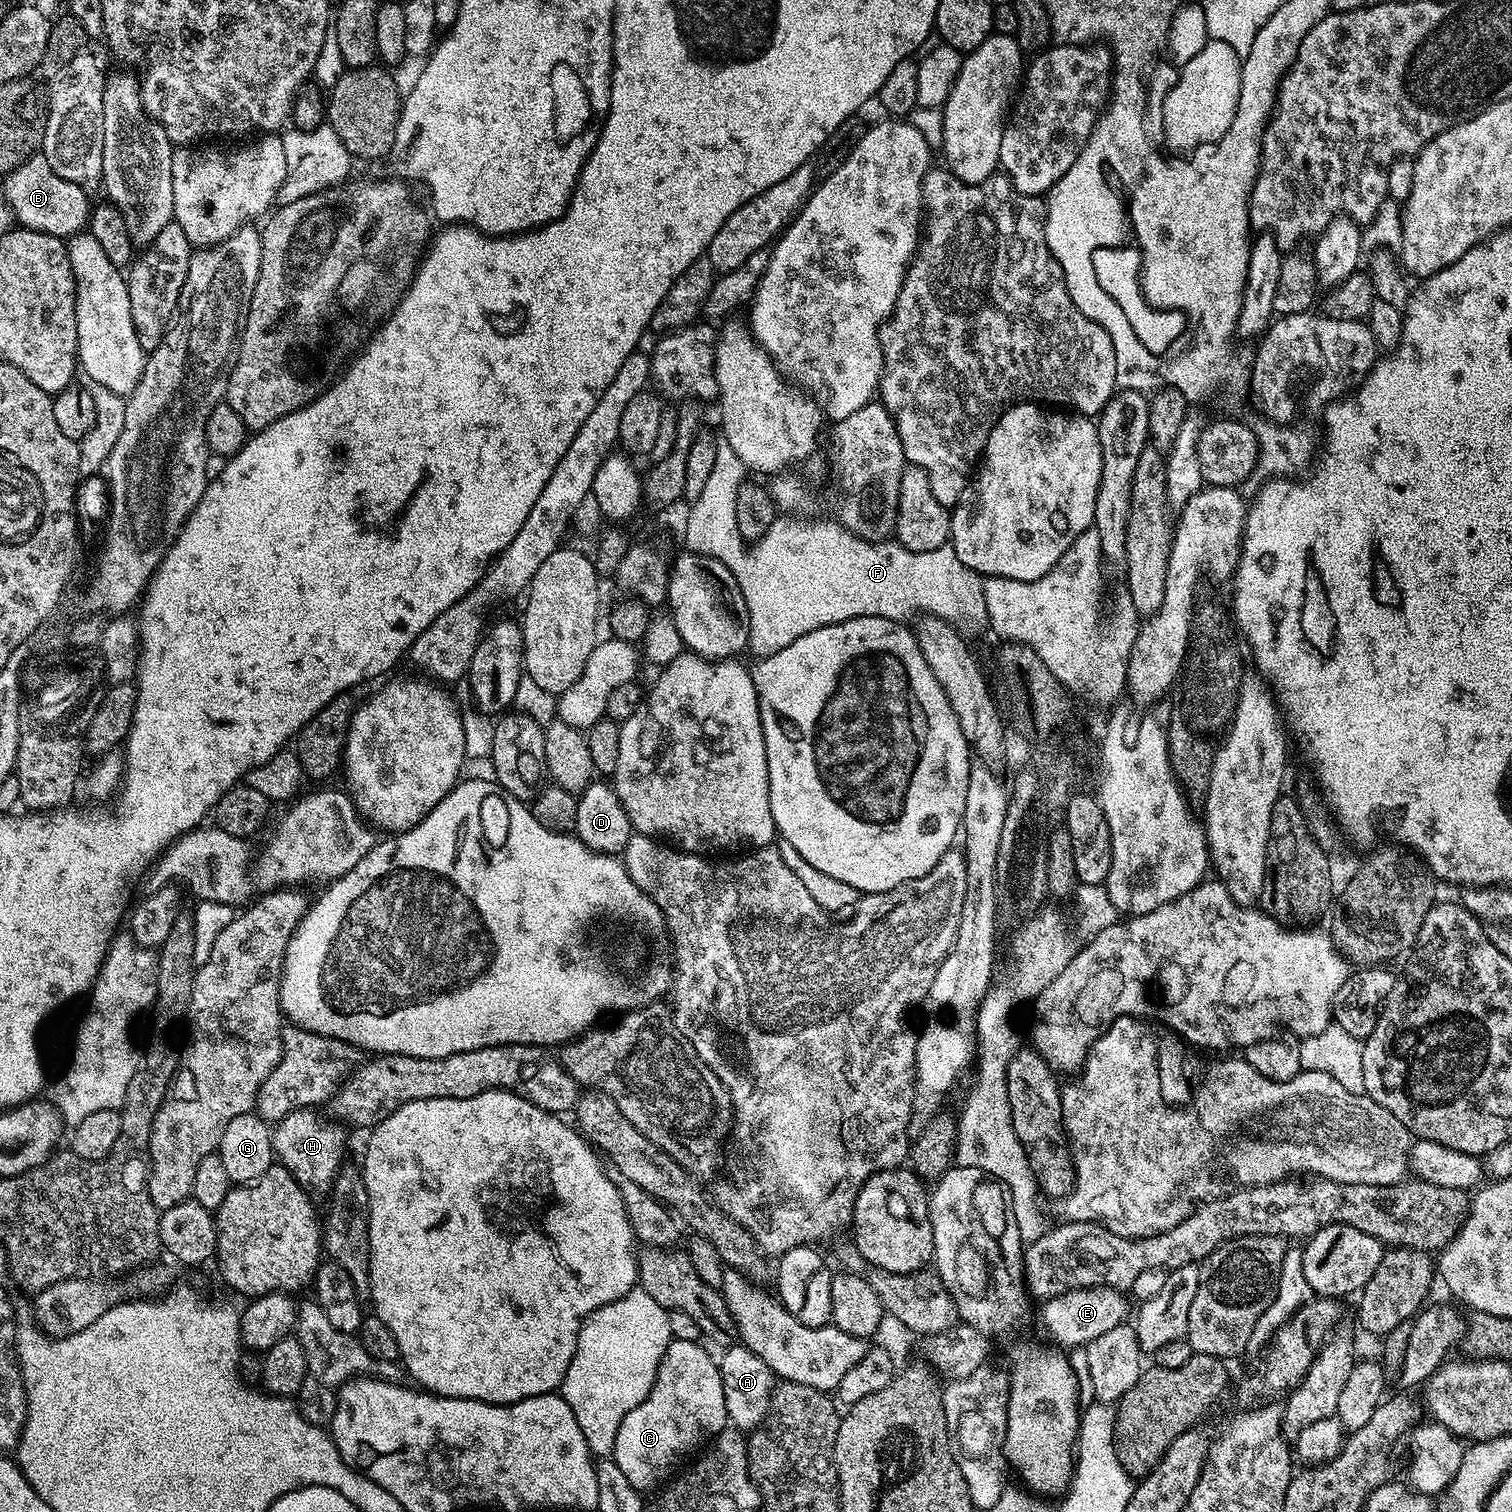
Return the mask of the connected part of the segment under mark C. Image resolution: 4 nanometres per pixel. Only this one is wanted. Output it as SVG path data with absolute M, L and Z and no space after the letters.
M673 1340L650 1394L622 1420L612 1456L618 1470L630 1478L630 1486L642 1494L667 1485L689 1463L688 1456L695 1457L729 1427L720 1365L702 1345L694 1340Z

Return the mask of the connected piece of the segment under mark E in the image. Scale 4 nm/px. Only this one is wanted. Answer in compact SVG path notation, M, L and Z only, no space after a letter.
M1075 1288L1066 1294L1058 1294L1043 1301L1039 1305L1040 1320L1044 1323L1049 1338L1053 1340L1049 1340L1053 1345L1064 1350L1082 1348L1129 1319L1127 1299L1129 1297L1116 1288Z

